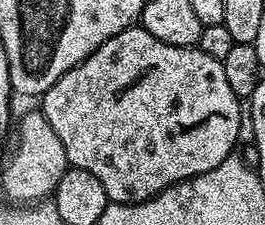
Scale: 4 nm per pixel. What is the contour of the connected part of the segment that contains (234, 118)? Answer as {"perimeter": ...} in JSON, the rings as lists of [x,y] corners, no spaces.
{"perimeter":[[[139,24],[131,26],[129,30],[118,32],[118,36],[106,40],[106,44],[102,44],[90,57],[82,60],[82,64],[67,70],[42,95],[42,102],[44,102],[42,109],[46,120],[50,120],[50,128],[54,128],[58,140],[62,140],[62,148],[66,148],[69,163],[86,172],[91,172],[101,182],[102,188],[106,188],[109,203],[145,202],[147,198],[152,198],[158,192],[179,182],[184,182],[187,178],[202,176],[206,172],[218,168],[218,164],[222,164],[222,160],[233,157],[235,150],[232,149],[235,148],[236,141],[240,138],[240,106],[242,106],[242,102],[231,90],[230,84],[226,80],[224,63],[214,60],[214,56],[206,56],[206,52],[202,52],[199,48],[166,44],[162,40],[158,40],[158,36],[150,36],[150,32],[146,32],[144,27]]]}

